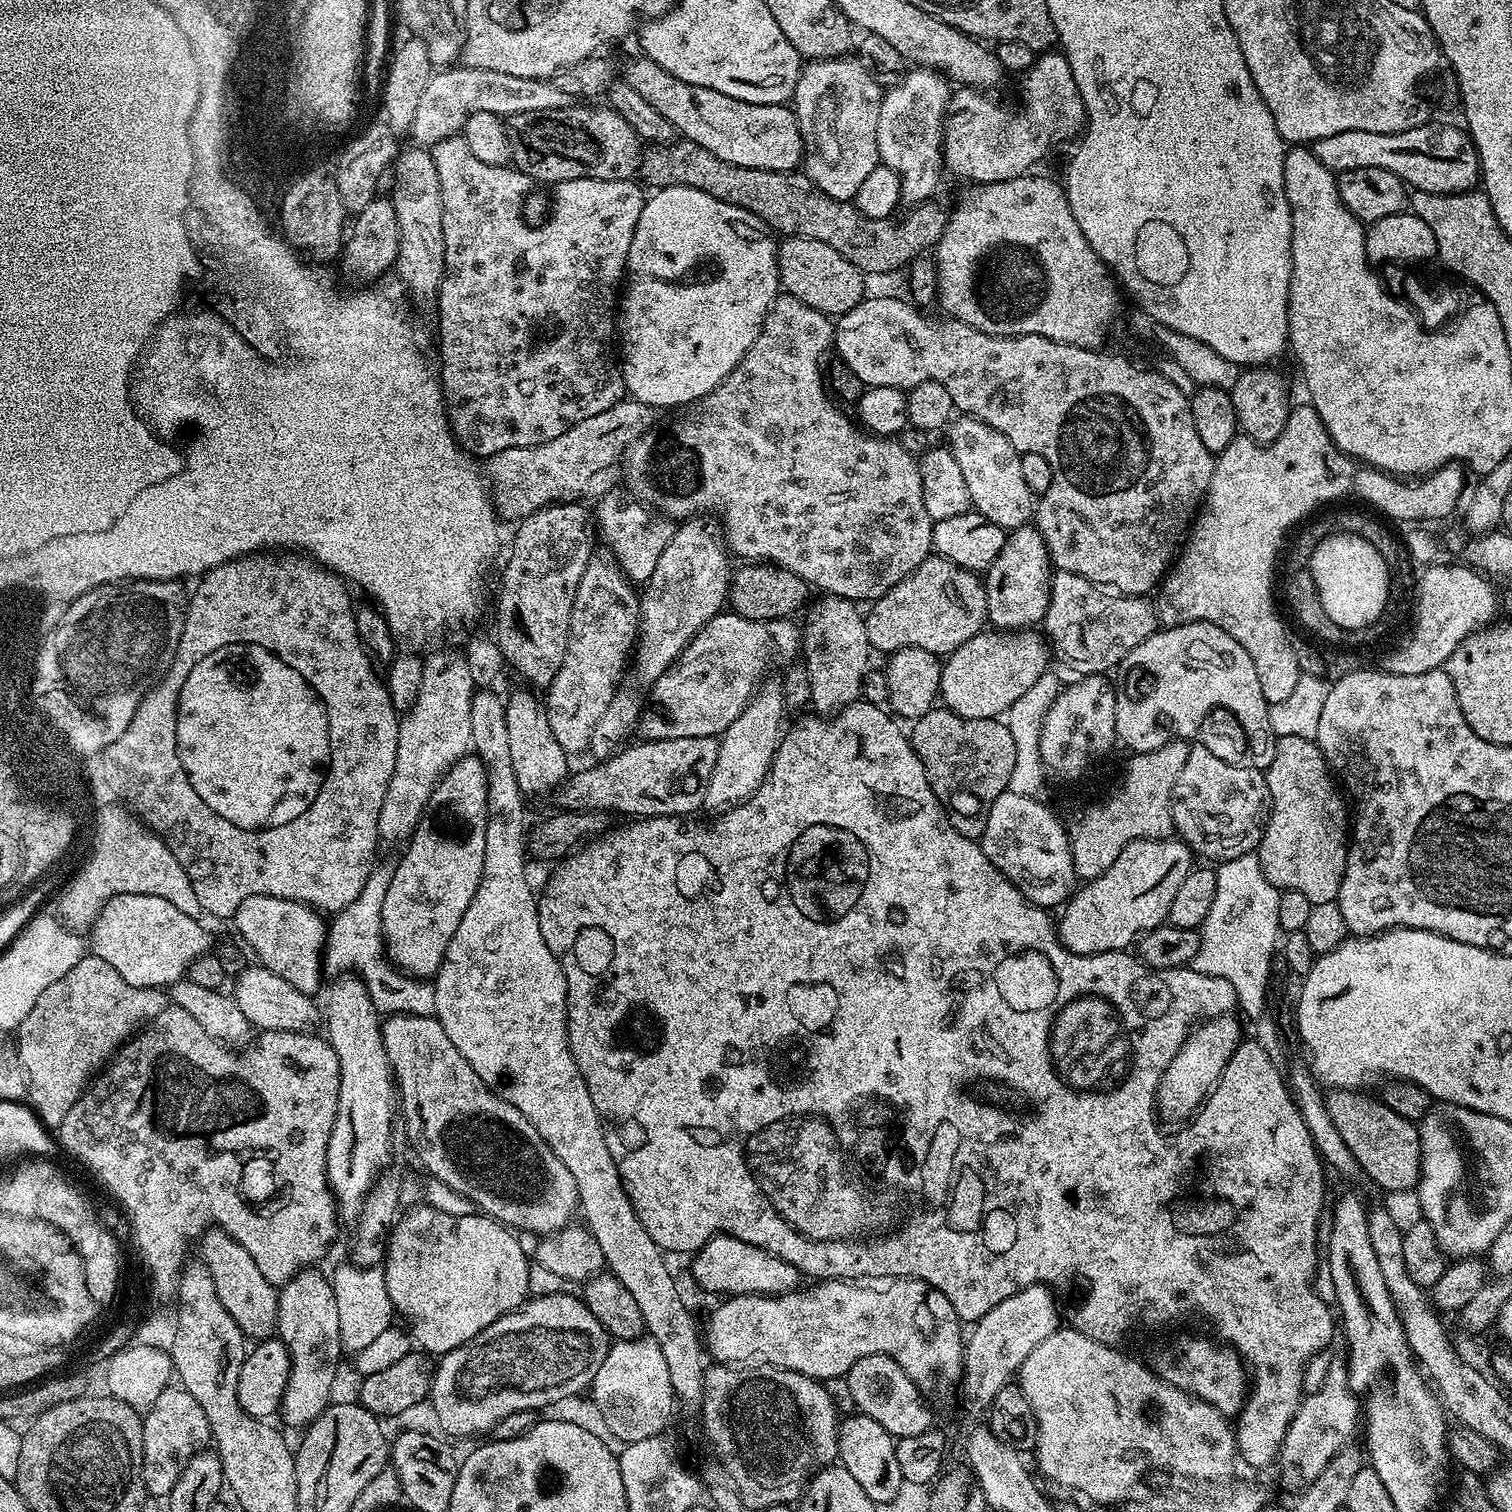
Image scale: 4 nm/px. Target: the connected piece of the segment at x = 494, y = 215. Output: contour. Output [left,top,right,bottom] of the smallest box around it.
[430,134,646,458]

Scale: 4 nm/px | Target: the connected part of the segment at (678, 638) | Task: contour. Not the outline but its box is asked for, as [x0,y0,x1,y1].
[588,518,733,762]

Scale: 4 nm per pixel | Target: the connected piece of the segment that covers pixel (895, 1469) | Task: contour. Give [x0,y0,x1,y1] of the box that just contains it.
[838,1414,905,1505]

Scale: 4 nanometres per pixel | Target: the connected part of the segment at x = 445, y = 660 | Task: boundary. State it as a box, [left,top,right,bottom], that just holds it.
[378,652,474,845]

